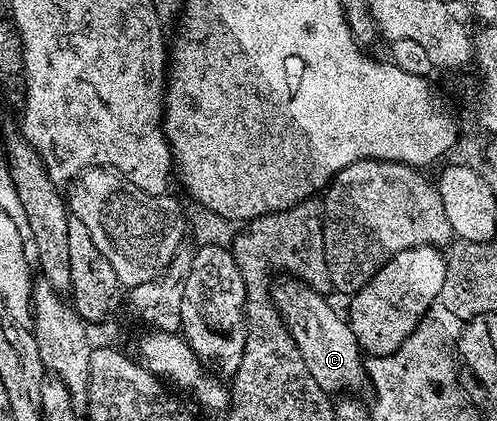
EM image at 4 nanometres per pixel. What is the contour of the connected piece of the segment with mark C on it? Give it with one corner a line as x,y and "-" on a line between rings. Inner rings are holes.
291,276
281,279
276,287
271,287
272,304
280,314
284,327
292,333
294,344
310,376
314,376
316,383
329,396
336,396
341,392
356,392
354,390
362,384
364,386
366,382
366,358
351,326
341,315
340,318
336,315
335,308
327,302
329,299
325,295
311,290
304,282
298,282

